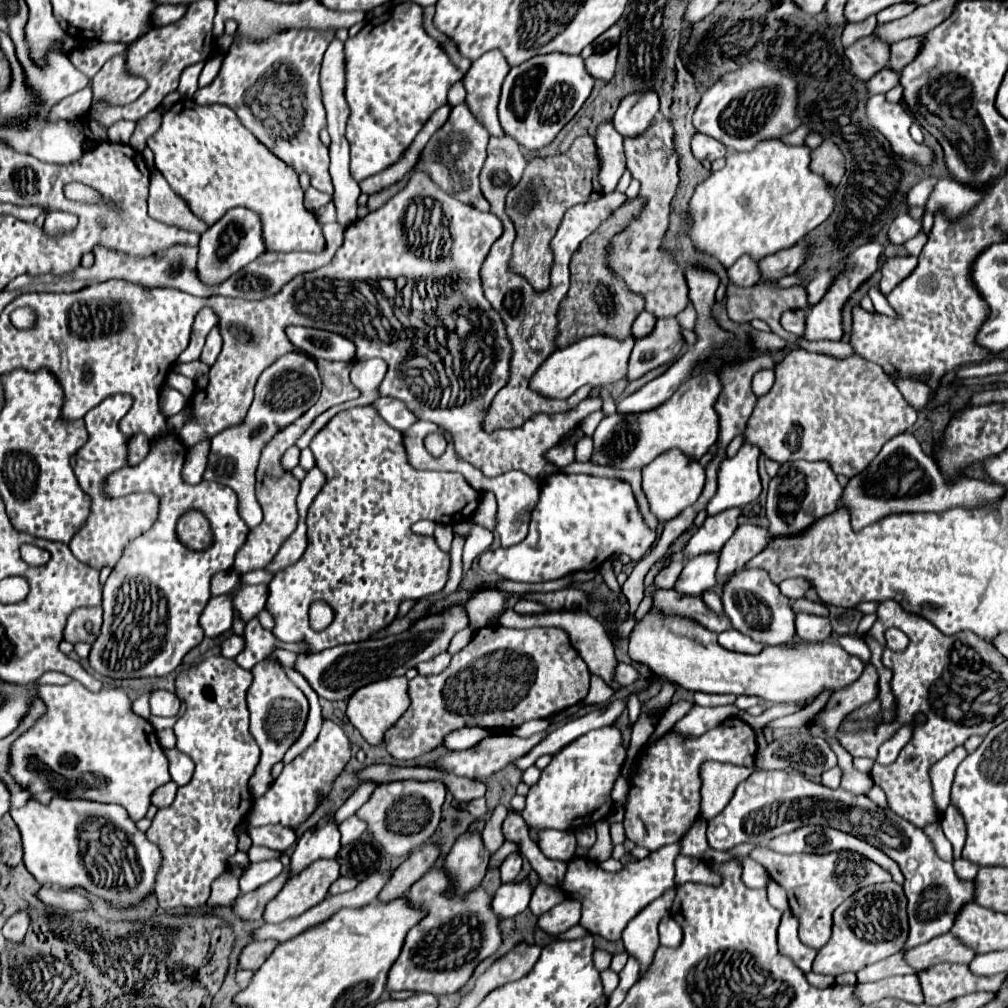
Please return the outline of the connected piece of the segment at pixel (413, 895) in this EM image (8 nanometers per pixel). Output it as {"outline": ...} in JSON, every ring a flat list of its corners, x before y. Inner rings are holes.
{"outline":[[430,869,408,891,414,907,422,907,428,915,406,937,402,953,388,973,388,991,424,991,432,995,446,995,460,991,472,977,478,963,492,957,502,945,500,919,492,911,492,897,482,885,460,897,446,897,454,881,446,877,444,869]]}

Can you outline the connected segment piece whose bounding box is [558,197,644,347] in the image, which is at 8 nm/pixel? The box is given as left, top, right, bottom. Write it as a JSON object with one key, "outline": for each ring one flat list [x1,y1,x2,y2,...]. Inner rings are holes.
{"outline":[[626,199,608,221,604,221,574,253,570,261,570,291,558,309,558,347,566,347,574,341,590,337,594,333,606,333,612,337,628,337,634,317,644,309,644,299,638,293,626,289,622,277,618,277,606,263,606,247,610,239,624,231,644,209,644,199]]}

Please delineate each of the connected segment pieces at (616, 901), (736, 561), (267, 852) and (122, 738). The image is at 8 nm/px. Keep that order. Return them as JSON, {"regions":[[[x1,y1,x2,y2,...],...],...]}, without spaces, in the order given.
{"regions":[[[680,843,666,845,646,859,632,861,616,873,602,871,592,859,574,857,568,863,564,877,564,893,582,903,580,925,592,935,600,935,606,941,620,941,628,921,638,915,650,901,674,887,674,859,680,853]],[[750,523,740,525,720,551,716,577,722,581,724,577,742,569,754,555,764,551,766,545,768,545,768,531,764,527,750,525]],[[252,845,248,851,250,862,265,861,268,859,279,859,282,853,268,849,266,847,257,847]],[[72,681,68,685,42,685,40,697,48,707,48,713,16,743,10,751,10,773,32,791,32,797,48,803,54,795,90,799,98,803,122,805,132,821,140,821,148,807,152,793,170,781,168,759,156,739,154,727,132,713,130,699,120,687,102,689,98,693,88,691,82,683]]]}

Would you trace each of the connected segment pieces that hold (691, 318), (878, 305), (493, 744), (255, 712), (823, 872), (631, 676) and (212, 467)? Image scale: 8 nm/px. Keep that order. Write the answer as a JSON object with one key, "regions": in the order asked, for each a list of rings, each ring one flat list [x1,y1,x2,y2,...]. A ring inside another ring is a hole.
{"regions":[[[692,303,680,313,680,315,676,315,678,317,678,321,680,321,680,325,684,327,684,329,694,329,694,325,696,325,696,319,698,319,698,315,696,315,696,309,692,307]],[[872,287,872,289,870,289,870,299,872,299,874,309,876,309,878,313,888,315,888,317,892,317,892,319,896,319,896,317,898,317,898,315,896,315,896,311,894,311,894,309,888,305,886,297,880,293,880,289,878,289,878,287]],[[534,733,532,737,516,737,516,735,492,735,480,741,476,747,468,751,450,751,438,763,444,765,450,773,484,779,518,757,524,757,534,745,538,745,548,733]],[[262,661,252,669,254,675,254,683,248,689,248,711,250,711,250,733,254,735,260,751,262,751,262,759,256,767,256,773,252,775,248,787,254,799,262,797,272,783,272,765,282,761,286,749,294,743,294,721,298,719,298,733,302,733,302,725,306,723,306,713,308,713,308,701,302,695,302,691,286,677,282,665,278,661]],[[758,845,756,849,752,849,750,857,760,865,764,865,768,875,786,889,790,909,800,919,802,943,814,949,820,949,830,939,832,913,846,897,850,897,854,891,866,885,884,883,892,879,888,871,884,871,880,865,860,855,858,851,832,851,826,855,814,855,814,853,782,855,772,851,770,847]],[[618,663,616,667,616,681,622,683,622,685,632,685,638,681,638,671,632,667,632,665,626,665,626,663]],[[298,351,286,353,260,375,256,383,254,403,250,405,244,421,212,437,212,449,210,449,210,459,208,459,204,479,218,481,234,489,234,493,238,495,238,513,250,529,258,527,262,521,262,509,254,497,254,473,260,461,260,453,278,431,294,423,318,401,320,387,322,387,322,381,320,381,314,359],[285,372,286,385,278,385,276,380]]]}

